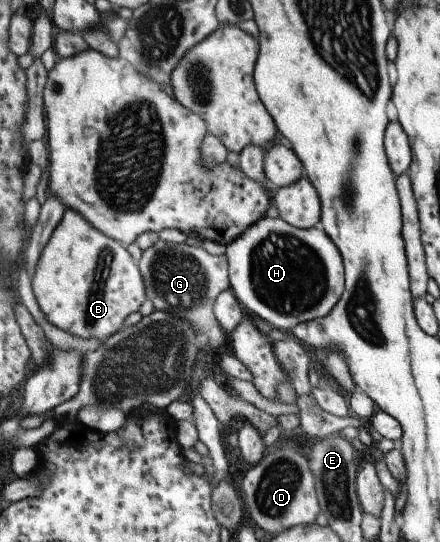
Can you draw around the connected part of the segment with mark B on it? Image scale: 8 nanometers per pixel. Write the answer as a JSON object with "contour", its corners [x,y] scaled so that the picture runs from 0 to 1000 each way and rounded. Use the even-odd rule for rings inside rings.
{"contour":[[[148,387],[80,485],[68,533],[102,592],[139,611],[184,625],[234,627],[282,601],[284,587],[316,572],[332,539],[314,489],[284,456],[207,421],[177,395]]]}

